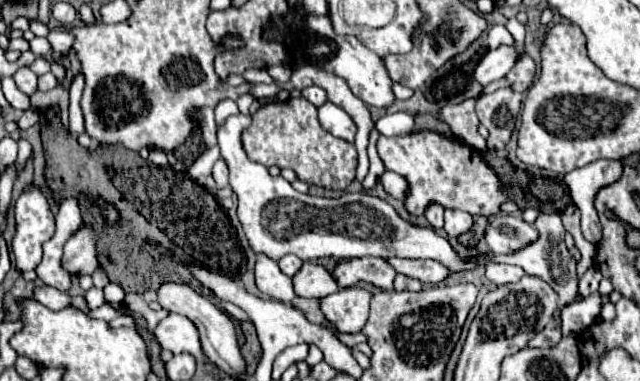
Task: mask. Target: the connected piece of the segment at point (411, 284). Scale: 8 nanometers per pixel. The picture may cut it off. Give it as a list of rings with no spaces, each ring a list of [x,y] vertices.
[[[397,274],[395,276],[395,282],[393,282],[393,288],[397,290],[397,292],[401,292],[401,290],[421,290],[421,282],[417,282],[417,280],[413,280],[413,278],[409,278],[409,276],[403,276],[403,274]]]

